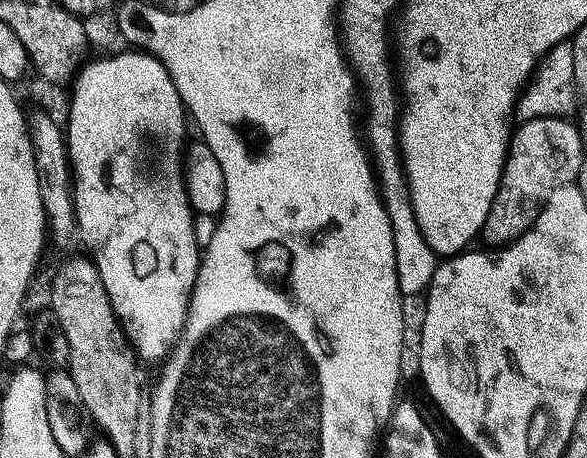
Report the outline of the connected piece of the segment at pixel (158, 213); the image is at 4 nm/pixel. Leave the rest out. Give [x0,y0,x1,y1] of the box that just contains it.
[65,50,201,366]

